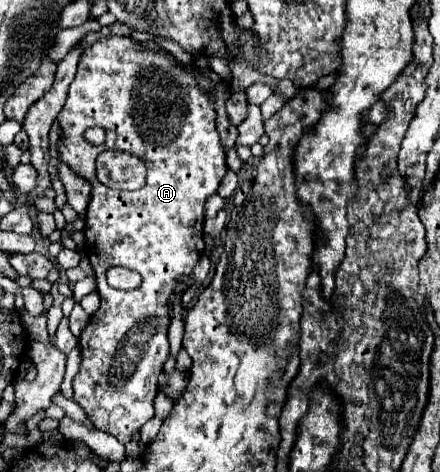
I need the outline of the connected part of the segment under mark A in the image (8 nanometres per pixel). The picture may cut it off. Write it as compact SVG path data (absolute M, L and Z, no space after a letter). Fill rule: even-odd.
M108 36L88 46L78 62L78 72L70 84L66 104L58 114L58 122L64 130L64 144L60 148L62 162L70 162L70 168L84 176L92 184L92 200L86 212L86 244L84 250L96 272L96 284L100 294L100 308L90 316L88 326L80 334L82 364L74 376L74 400L86 410L98 430L116 436L122 444L154 416L154 398L158 394L158 376L168 360L168 328L170 306L168 300L174 294L178 276L190 276L204 250L204 202L214 194L226 174L226 154L220 146L216 132L216 112L212 100L196 86L196 80L170 64L164 56L144 50L140 42L130 36ZM100 126L106 130L106 140L100 146L84 140L84 130ZM104 150L126 150L144 158L148 168L146 186L134 192L108 190L96 178L96 156ZM112 266L126 266L138 270L142 284L136 290L124 292L108 286L106 270Z

